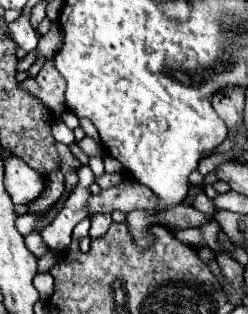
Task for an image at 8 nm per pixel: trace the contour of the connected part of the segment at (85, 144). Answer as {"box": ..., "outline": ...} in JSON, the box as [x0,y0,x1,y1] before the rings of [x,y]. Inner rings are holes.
{"box":[78,137,103,157],"outline":[[[84,137],[80,142],[78,142],[78,145],[89,157],[92,157],[97,153],[103,153],[102,147],[89,137]]]}

